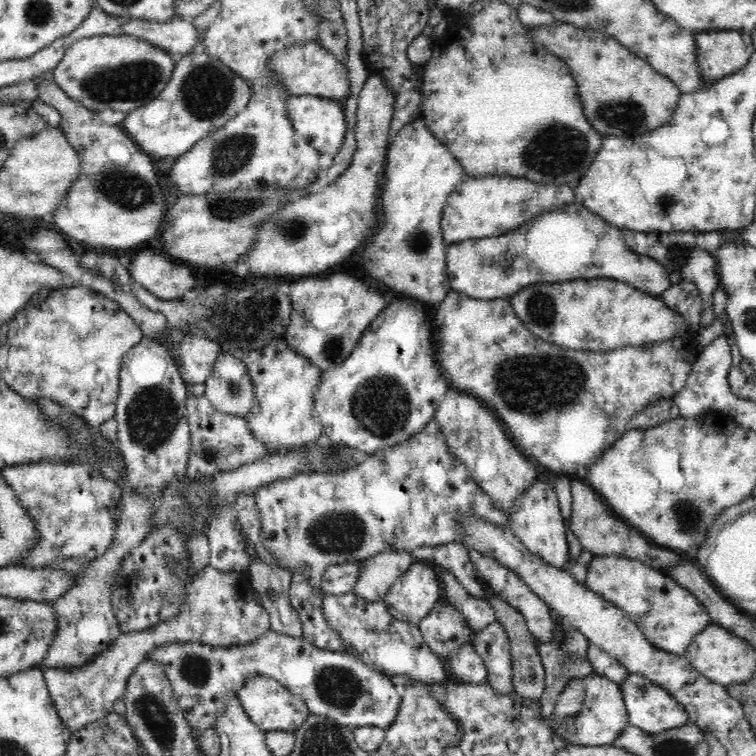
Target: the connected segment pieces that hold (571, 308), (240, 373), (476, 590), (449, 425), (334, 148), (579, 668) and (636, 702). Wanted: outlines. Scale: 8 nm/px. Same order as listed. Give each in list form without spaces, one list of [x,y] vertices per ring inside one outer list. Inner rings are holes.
[[[589,278],[548,283],[536,282],[509,297],[511,307],[534,337],[558,347],[578,351],[612,351],[624,346],[650,346],[658,341],[681,336],[691,329],[677,312],[670,310],[659,297],[652,296],[628,283],[611,278]]]
[[[222,354],[204,385],[205,398],[224,414],[245,417],[254,404],[254,383],[246,363]]]
[[[448,542],[448,544],[438,546],[418,546],[411,550],[411,557],[414,562],[443,566],[454,574],[470,596],[476,599],[487,598],[484,583],[478,577],[466,546],[461,542]]]
[[[450,386],[434,417],[451,454],[510,518],[513,502],[537,479],[536,463],[522,455],[494,412],[470,394],[463,394]]]
[[[289,96],[286,109],[294,130],[298,136],[307,141],[322,156],[322,168],[329,169],[333,165],[333,159],[338,154],[340,147],[344,144],[347,121],[341,102],[318,96]]]
[[[559,625],[555,626],[555,639],[544,643],[535,638],[542,664],[545,668],[545,689],[539,698],[541,702],[541,718],[546,725],[550,724],[550,718],[560,694],[572,678],[583,678],[593,672],[592,665],[584,659],[582,662],[576,660],[565,660],[563,650],[559,648],[559,642],[566,636],[561,632]]]
[[[630,673],[621,683],[625,707],[629,716],[629,723],[646,732],[659,733],[670,730],[689,722],[689,716],[681,702],[678,702],[663,687],[636,673]]]

